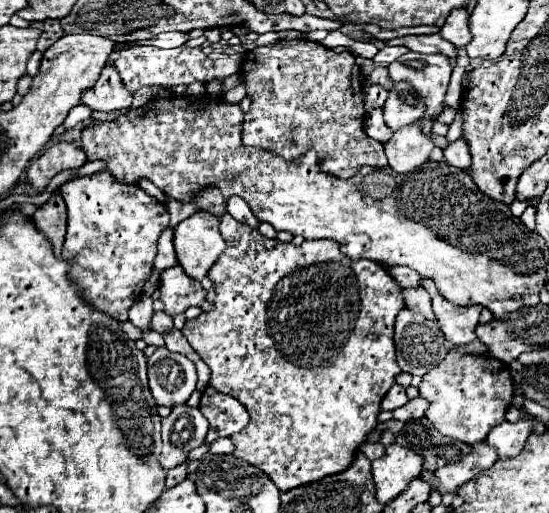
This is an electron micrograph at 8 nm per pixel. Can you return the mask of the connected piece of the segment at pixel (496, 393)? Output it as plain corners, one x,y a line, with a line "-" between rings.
449,352
439,366
423,376
419,392
429,402
425,418
443,436
473,446
483,442
489,430
505,420
505,412
513,400
513,380
507,364
493,356

